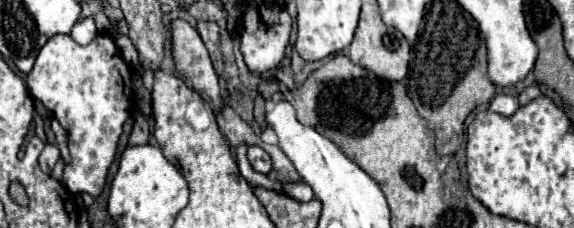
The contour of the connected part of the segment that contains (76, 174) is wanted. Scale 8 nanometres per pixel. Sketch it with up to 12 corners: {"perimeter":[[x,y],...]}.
{"perimeter":[[108,34],[52,36],[28,74],[68,132],[62,184],[100,196],[130,118]]}

